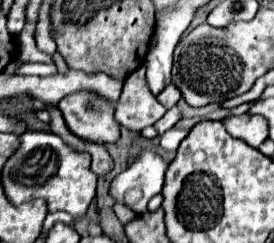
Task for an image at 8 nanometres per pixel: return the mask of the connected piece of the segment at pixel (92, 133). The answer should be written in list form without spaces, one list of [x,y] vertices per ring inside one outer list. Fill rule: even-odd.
[[[70,93],[60,99],[60,111],[68,129],[94,143],[114,143],[120,139],[120,125],[114,119],[114,103],[90,95]]]

